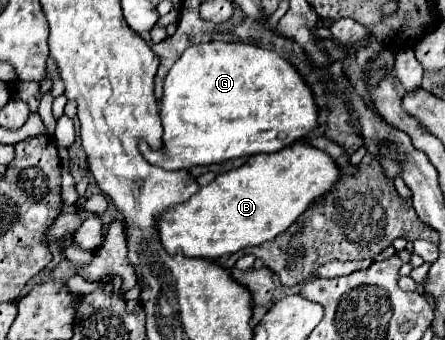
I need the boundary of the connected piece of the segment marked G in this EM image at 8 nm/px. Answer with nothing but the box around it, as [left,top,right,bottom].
[139,40,317,170]

